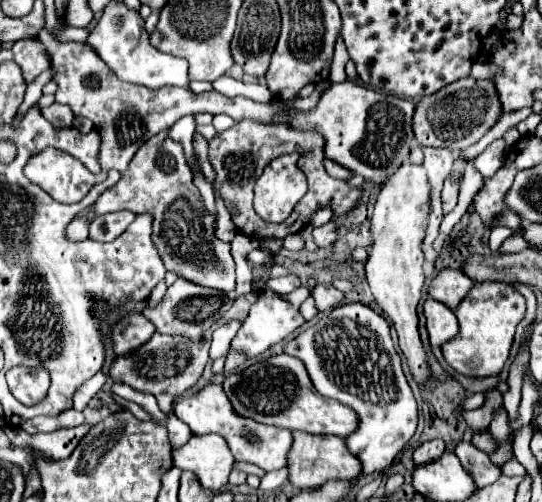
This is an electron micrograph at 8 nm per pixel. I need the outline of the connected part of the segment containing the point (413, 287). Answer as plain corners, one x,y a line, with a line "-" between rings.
405,162
393,178
385,186
381,186
381,192
375,202
373,218
371,218
371,236
373,236
373,246
369,252
369,258
365,262
365,272
367,272
367,282
371,286
371,292
377,300
377,304
391,316
393,328
397,330
399,336
399,346
409,362
411,374
415,382
425,382
429,378
427,370
427,354
423,350
419,330
417,330
417,304
421,298
421,288
425,282
423,274
423,238
429,222
429,180
427,172
423,166

